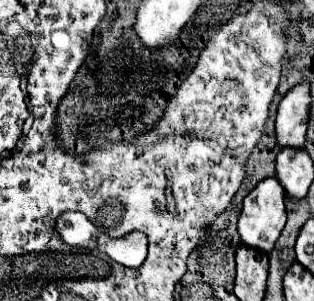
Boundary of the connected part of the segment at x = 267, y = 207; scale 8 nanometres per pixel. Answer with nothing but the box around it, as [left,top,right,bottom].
[239,176,285,252]

